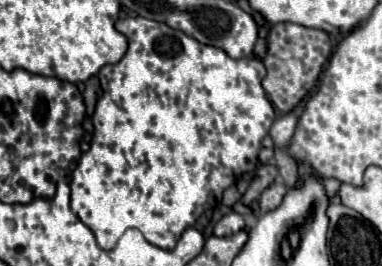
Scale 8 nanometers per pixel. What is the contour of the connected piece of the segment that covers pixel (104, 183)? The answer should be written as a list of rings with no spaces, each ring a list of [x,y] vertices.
[[[140,16],[122,18],[122,20],[116,22],[116,30],[120,30],[128,38],[128,52],[124,54],[124,58],[118,64],[108,64],[108,66],[104,66],[100,70],[102,98],[98,100],[94,116],[92,116],[94,138],[92,138],[90,150],[86,154],[82,154],[82,160],[78,162],[78,168],[72,172],[70,206],[72,206],[72,212],[94,232],[98,246],[104,248],[104,250],[112,250],[116,246],[116,242],[120,240],[120,236],[128,228],[140,230],[150,244],[154,244],[158,248],[172,250],[176,246],[176,242],[180,240],[182,232],[188,226],[194,226],[194,222],[208,208],[214,208],[222,200],[222,192],[230,184],[236,184],[236,180],[244,172],[252,172],[256,168],[262,138],[268,134],[268,130],[270,130],[270,126],[274,122],[274,106],[272,106],[272,102],[268,100],[268,96],[266,96],[266,92],[262,88],[262,78],[266,76],[266,68],[264,68],[262,60],[256,60],[254,56],[232,60],[222,48],[200,44],[192,36],[188,36],[188,34],[184,34],[180,30],[174,30],[164,22],[156,22],[156,20],[148,20],[148,18],[140,18]]]

